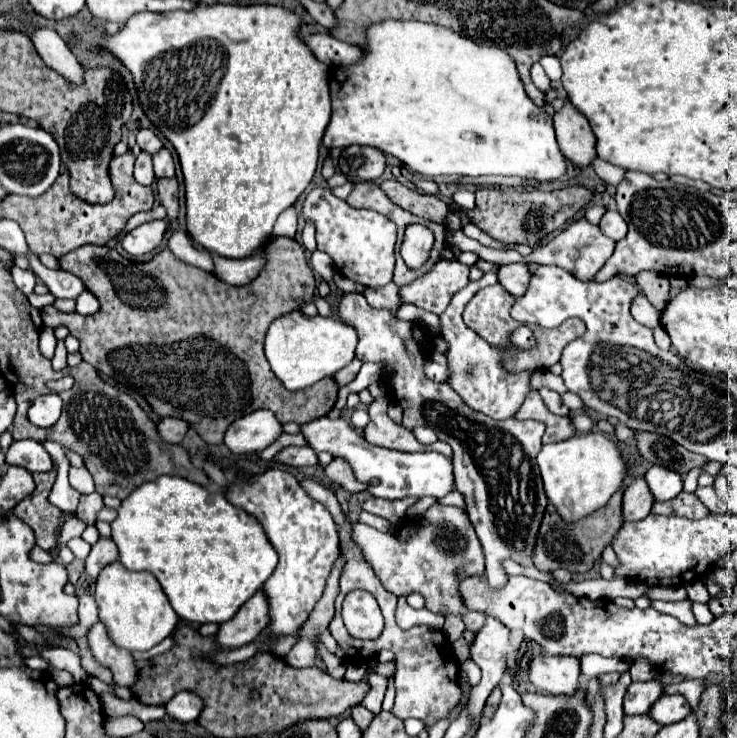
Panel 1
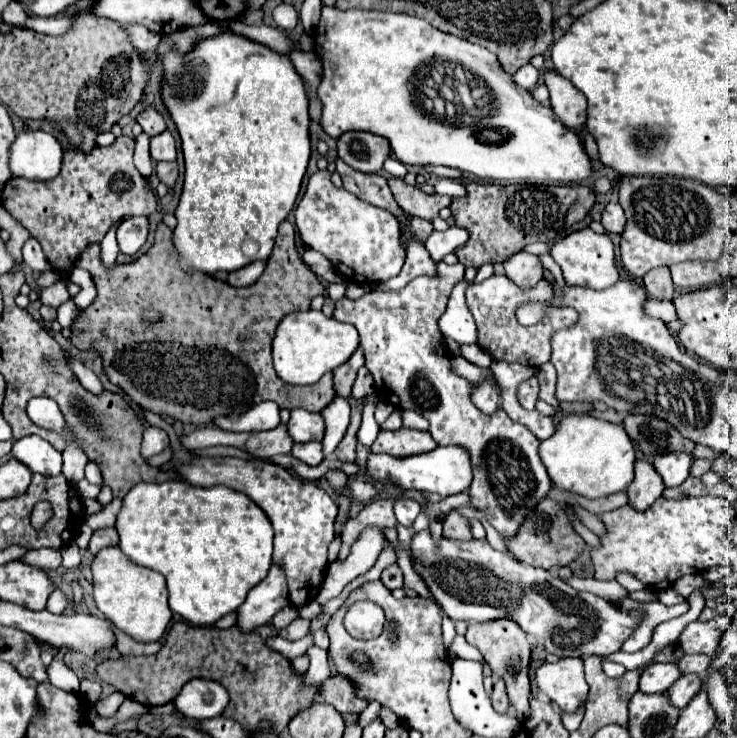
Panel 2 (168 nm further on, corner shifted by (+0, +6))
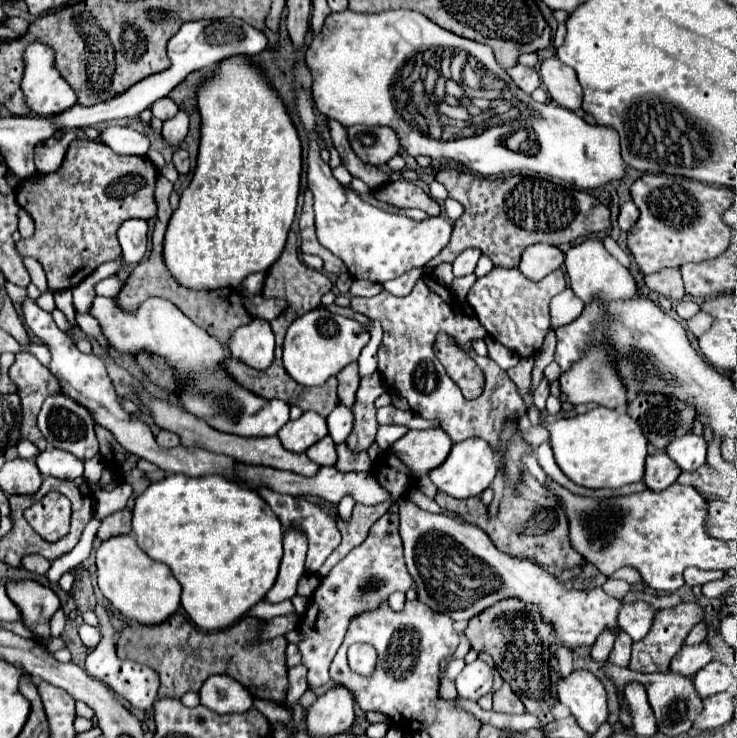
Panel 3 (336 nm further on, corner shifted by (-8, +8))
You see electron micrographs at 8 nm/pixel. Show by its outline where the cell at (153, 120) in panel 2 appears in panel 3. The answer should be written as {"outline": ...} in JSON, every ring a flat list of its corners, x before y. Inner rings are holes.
{"outline":[[160,98,160,100,156,100,156,102,150,106,150,110,152,110,152,114,154,114,156,118,168,120,170,116,174,116,174,114,178,112,178,104,176,104,174,100,170,100,170,98]]}

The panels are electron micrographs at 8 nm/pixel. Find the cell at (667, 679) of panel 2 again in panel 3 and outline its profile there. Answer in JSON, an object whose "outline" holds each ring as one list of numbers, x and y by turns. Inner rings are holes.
{"outline":[[700,642,696,646,682,646,680,652,674,656,674,660,670,664,670,670,682,672,684,676,694,676,698,670,702,670,714,658,716,656,706,642]]}

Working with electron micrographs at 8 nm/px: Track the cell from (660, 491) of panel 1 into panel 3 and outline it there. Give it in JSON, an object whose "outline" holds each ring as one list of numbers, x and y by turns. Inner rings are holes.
{"outline":[[694,432,672,440,666,448,668,456,684,470,696,470,706,462,706,440]]}

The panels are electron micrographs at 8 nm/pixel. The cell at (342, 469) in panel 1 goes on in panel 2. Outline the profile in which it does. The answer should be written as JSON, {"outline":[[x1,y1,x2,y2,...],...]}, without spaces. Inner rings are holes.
{"outline":[[350,398,350,404,352,404,352,420,350,420,350,426,348,426,342,442,336,448,336,456,342,462,354,462,354,458,356,458,356,432,360,428,360,410,356,408,354,398]]}

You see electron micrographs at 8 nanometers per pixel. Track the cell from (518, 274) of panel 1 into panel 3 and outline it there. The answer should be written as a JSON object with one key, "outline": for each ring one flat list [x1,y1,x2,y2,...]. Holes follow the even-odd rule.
{"outline":[[534,244,526,248,520,262,520,272,530,280,542,280,546,274,558,270,564,264,564,252,550,244]]}

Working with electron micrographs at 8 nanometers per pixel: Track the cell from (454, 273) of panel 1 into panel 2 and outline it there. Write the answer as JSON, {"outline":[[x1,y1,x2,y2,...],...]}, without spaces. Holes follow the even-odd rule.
{"outline":[[438,262,436,276,418,276,412,282,408,282,400,292,374,290,358,300,348,300,348,298,338,300,334,308,334,318,338,322,348,322,356,326,356,330,360,332,360,348,366,358,366,368,374,376,374,386,380,400,388,400,392,406,422,414,430,422,430,432,440,446,460,446,470,452,472,474,474,474,474,480,468,488,470,506,474,510,484,512,486,520,496,528,498,534,504,536,504,540,512,540,518,534,524,520,528,518,528,514,534,512,534,508,542,498,546,498,552,484,538,456,540,440,534,438,534,434,526,430,524,424,510,420,510,416,504,410,498,410,498,414,492,416,482,414,470,402,470,382,456,376,450,370,450,358,444,348,444,336,438,330,436,322,446,310,446,302,452,288,462,278,464,278,464,264,458,262,448,265,446,262]]}

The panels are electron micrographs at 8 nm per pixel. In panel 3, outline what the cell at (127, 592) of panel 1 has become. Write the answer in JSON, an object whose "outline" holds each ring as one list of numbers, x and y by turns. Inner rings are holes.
{"outline":[[114,536,102,542,96,550,96,566,98,586,102,594,124,616,140,624,160,624,178,610,180,584,172,576,172,570,166,564,156,562,146,552,142,552,132,536]]}

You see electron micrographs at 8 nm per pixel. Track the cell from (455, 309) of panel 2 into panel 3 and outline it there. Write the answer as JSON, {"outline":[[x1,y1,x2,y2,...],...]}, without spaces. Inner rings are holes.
{"outline":[[486,336,486,344,488,344,488,354,490,354,490,358,494,358,496,364,500,364,504,370,508,370,508,368,512,368,512,366,518,364,520,356,518,356,516,352,508,350,506,346,502,346,500,342,496,342,492,336]]}

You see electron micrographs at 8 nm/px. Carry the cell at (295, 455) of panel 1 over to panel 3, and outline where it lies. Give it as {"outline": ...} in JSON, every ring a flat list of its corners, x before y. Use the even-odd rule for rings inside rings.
{"outline":[[326,436,320,442,316,442,314,446,310,446,306,450,306,454,318,466,334,466,336,464,336,444,334,444,334,440,330,436]]}

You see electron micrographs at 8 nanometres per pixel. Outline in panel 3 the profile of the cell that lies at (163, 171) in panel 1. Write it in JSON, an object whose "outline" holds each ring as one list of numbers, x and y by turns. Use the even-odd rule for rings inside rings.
{"outline":[[182,110,174,118,166,120,162,126,162,136,170,144,180,144,186,134,188,134,188,114]]}

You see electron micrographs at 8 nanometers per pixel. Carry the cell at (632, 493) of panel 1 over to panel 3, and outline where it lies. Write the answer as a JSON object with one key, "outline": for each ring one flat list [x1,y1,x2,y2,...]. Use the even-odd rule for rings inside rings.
{"outline":[[658,450,656,454,646,458,644,482,650,490,664,490,676,482,680,472,680,466,674,464,674,460,668,454,664,450]]}

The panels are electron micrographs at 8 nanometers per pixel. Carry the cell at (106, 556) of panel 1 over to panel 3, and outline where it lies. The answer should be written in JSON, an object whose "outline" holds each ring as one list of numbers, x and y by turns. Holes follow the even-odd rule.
{"outline":[[122,508,110,516,106,516,98,528,98,538,100,540,108,540,112,536,120,536,120,534,130,534,130,520,132,520,132,510,130,508]]}

